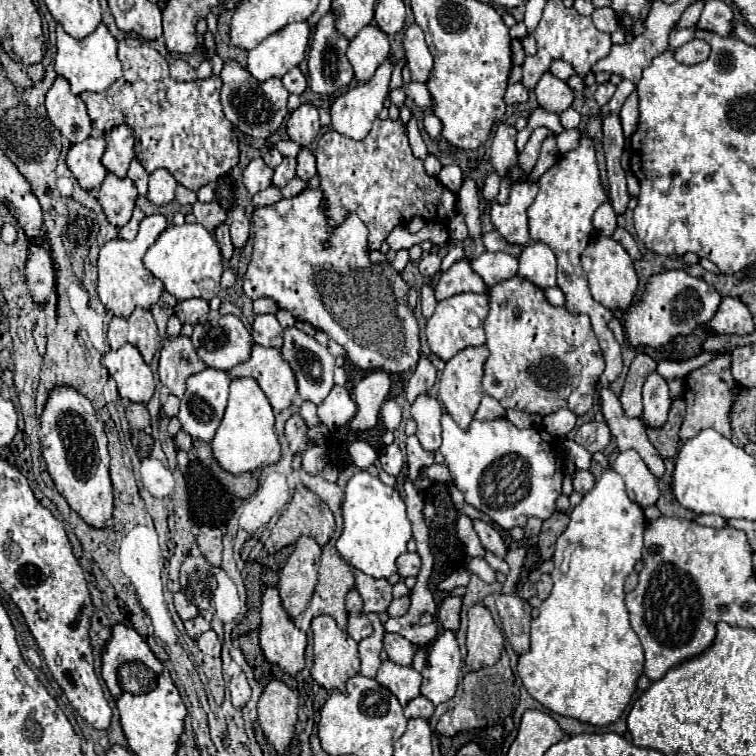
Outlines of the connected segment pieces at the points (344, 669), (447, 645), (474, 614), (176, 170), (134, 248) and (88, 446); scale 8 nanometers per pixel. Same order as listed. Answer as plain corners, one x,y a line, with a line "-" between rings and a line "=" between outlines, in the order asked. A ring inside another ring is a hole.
317,616
311,622
313,628
313,646
315,646
315,664
311,668
311,676
315,682
319,682
327,692
341,690
345,692
345,684
351,676
359,674
359,650
357,642
343,630
337,628
335,620
331,616
=
447,630
429,648
419,648
413,658
413,668
423,676
421,696
435,706
451,700
461,672
461,654
455,634
=
483,604
469,608
469,630
467,630
467,668
479,670
493,666
499,660
505,638
497,628
491,612
=
139,38
119,42
119,60
123,60
123,76
105,92
105,98
97,98
93,104
93,92
81,94
95,128
107,132
113,126
129,124
136,134
135,157
145,170
149,174
159,168
169,170
179,184
193,192
213,184
239,164
239,140
223,114
219,76
193,82
171,80
167,60
=
161,214
147,216
139,224
137,238
127,242
121,238
109,240
101,250
99,250
99,278
97,278
97,296
105,304
105,308
113,316
129,316
135,308
151,308
157,304
163,284
143,266
143,254
147,248
157,240
157,236
167,228
167,220
=
55,386
49,392
47,404
41,414
41,450
43,460
47,464
47,472
55,482
55,488
63,494
63,498
69,502
69,506
91,526
101,528
113,514
113,490
109,480
109,452
107,452
107,436
103,430
103,422
97,418
95,408
91,402
79,394
71,386

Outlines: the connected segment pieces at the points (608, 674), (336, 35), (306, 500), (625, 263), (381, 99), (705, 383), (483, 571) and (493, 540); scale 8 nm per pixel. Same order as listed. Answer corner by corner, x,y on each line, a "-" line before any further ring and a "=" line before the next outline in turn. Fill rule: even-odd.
611,466
603,470
595,486
583,496
581,504
569,512
569,526
555,544
555,570
551,572
553,590
539,606
539,616
531,622
531,648
519,656
517,664
525,690
559,716
605,726
619,720
635,692
635,682
643,672
643,648
629,624
629,610
623,602
623,584
641,560
645,524
643,508
629,500
623,478
=
331,10
321,16
321,20
315,26
313,32
313,40
309,44
309,54
307,54
307,62
309,62
309,86
313,92
329,96
337,90
343,90
349,86
349,82
353,80
353,68
345,56
349,46
349,40
335,28
335,16
331,16
=
303,484
295,488
293,500
287,510
279,516
277,524
271,530
271,536
265,542
265,548
273,554
293,542
299,536
313,536
321,546
329,542
335,532
333,512
=
605,236
595,238
589,242
585,252
581,254
581,264
583,264
585,276
589,280
591,294
599,304
603,304
609,310
621,310
621,312
625,312
631,306
633,296
639,286
639,278
633,268
633,260
629,258
629,254
625,252
625,248
621,244
617,244
613,238
605,238
=
387,58
375,72
375,76
365,82
365,84
359,84
355,88
349,88
347,92
343,92
339,98
335,98
335,102
331,104
331,126
333,130
337,130
339,134
347,136
347,138
353,138
353,140
363,140
371,126
373,126
373,120
377,118
377,114
381,112
383,104
385,104
385,98
389,94
389,78
391,78
391,72
393,72
393,64
391,60
=
719,354
715,360
707,362
705,366
693,370
691,374
687,374
687,382
685,382
685,402
687,402
687,412
679,430
679,438
681,440
689,440
693,438
699,430
705,428
713,428
717,430
721,436
731,438
731,426
729,426
729,408
733,402
733,390
737,388
737,382
731,376
731,356
729,354
=
479,556
479,558
473,558
471,562
469,562
469,572
473,572
473,574
477,574
481,580
485,580
485,582
493,582
495,580
495,570
=
473,520
473,530
477,532
477,536
479,536
483,548
491,550
491,552
493,552
495,556
499,556
499,558
505,556
505,552
507,552
507,550
505,550
505,544
503,544
499,532
497,532
491,524
487,524
487,522
483,522
483,520

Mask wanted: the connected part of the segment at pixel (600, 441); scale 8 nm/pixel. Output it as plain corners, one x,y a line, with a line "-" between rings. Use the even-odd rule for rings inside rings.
587,422
587,424
583,424
583,426
579,426
577,428
577,432
575,432
575,442
579,444
579,446
583,446
587,452
601,452
601,450
605,450
605,446
609,444
609,428
607,428
607,424
605,422

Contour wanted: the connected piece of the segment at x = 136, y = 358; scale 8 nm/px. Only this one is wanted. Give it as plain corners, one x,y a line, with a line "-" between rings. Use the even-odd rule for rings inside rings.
131,344
111,350
103,356
101,364
109,370
109,376
115,378
119,396
129,402
147,404
155,392
155,382
151,368
143,362
139,350

